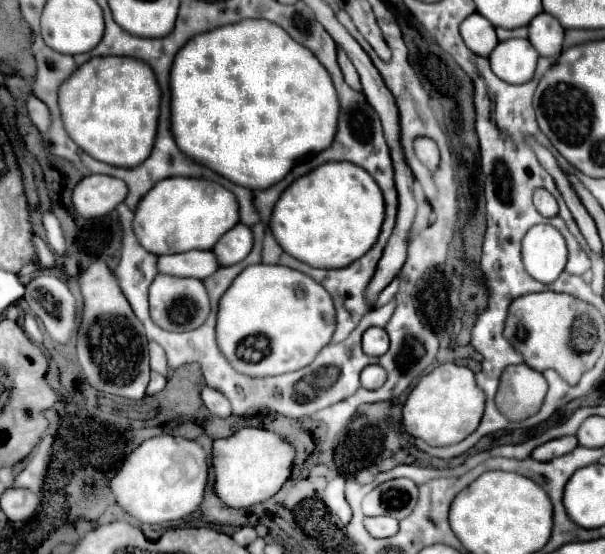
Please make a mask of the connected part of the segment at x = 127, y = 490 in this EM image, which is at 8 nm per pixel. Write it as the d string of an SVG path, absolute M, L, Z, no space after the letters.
M160 435L146 439L124 459L118 473L110 479L110 489L122 509L140 523L166 523L194 513L204 499L206 483L208 459L202 445L186 437Z

